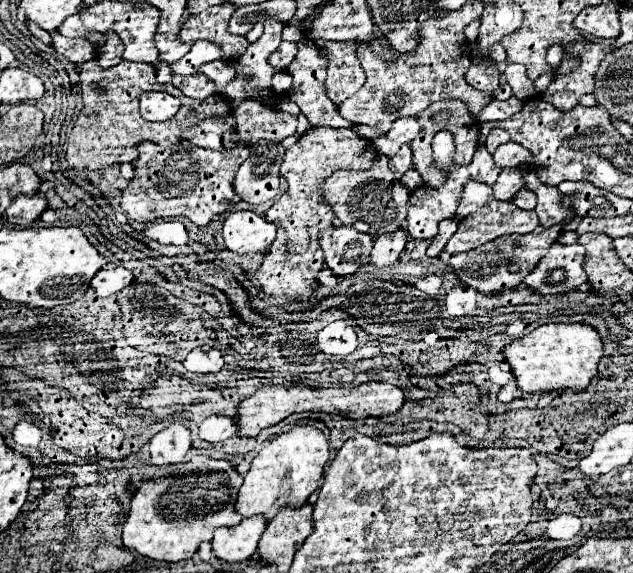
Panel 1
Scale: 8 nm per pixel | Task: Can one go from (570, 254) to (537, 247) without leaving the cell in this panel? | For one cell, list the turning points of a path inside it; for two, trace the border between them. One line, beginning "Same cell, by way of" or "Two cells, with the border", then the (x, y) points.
Two cells, with the border (524, 283), (525, 277), (533, 272), (537, 263), (548, 253), (551, 245), (558, 242)

